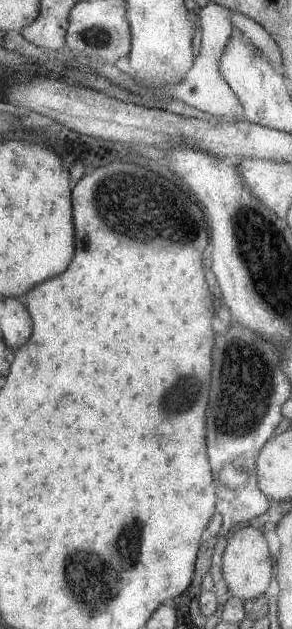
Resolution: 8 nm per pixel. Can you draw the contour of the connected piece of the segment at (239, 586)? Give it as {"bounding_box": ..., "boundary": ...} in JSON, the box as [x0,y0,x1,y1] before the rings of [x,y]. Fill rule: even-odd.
{"bounding_box":[222,526,275,601],"boundary":[[[253,526],[243,527],[228,540],[228,544],[222,555],[222,578],[227,585],[229,596],[247,601],[257,599],[272,590],[275,563],[269,550],[267,539],[261,531]]]}

